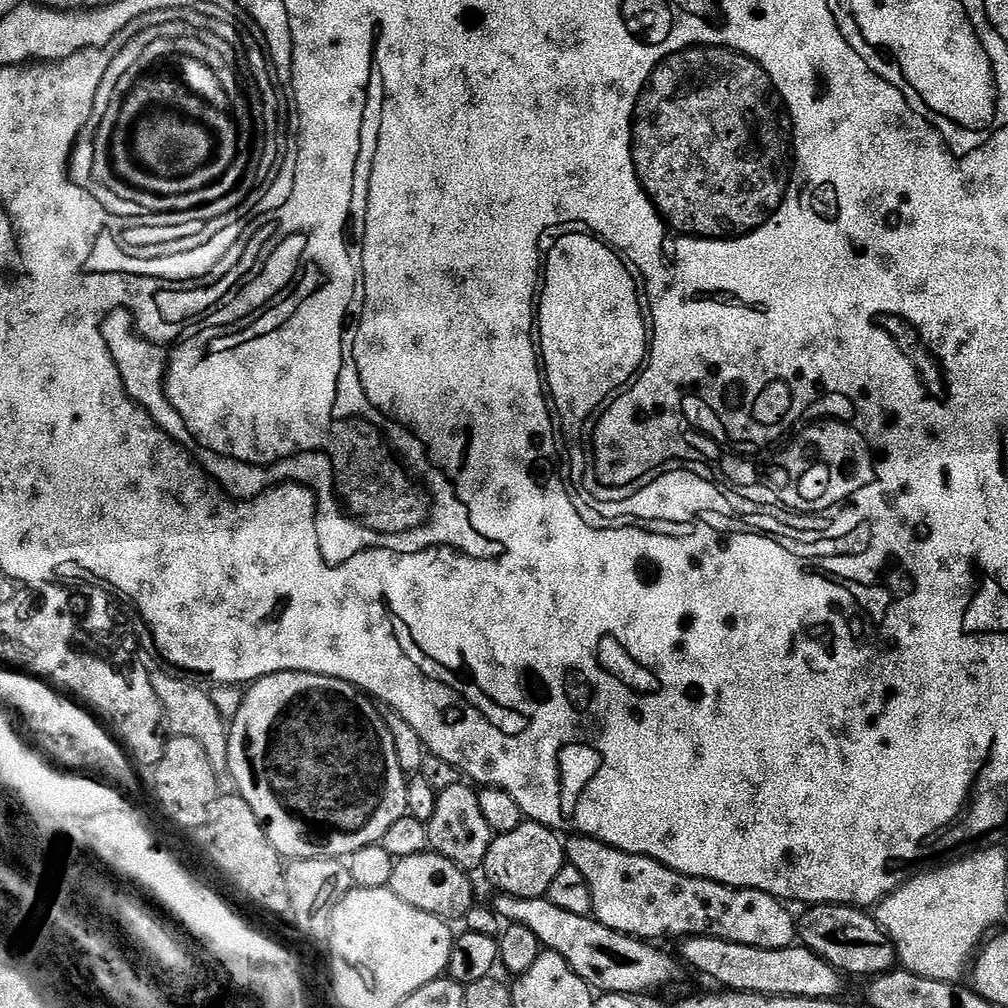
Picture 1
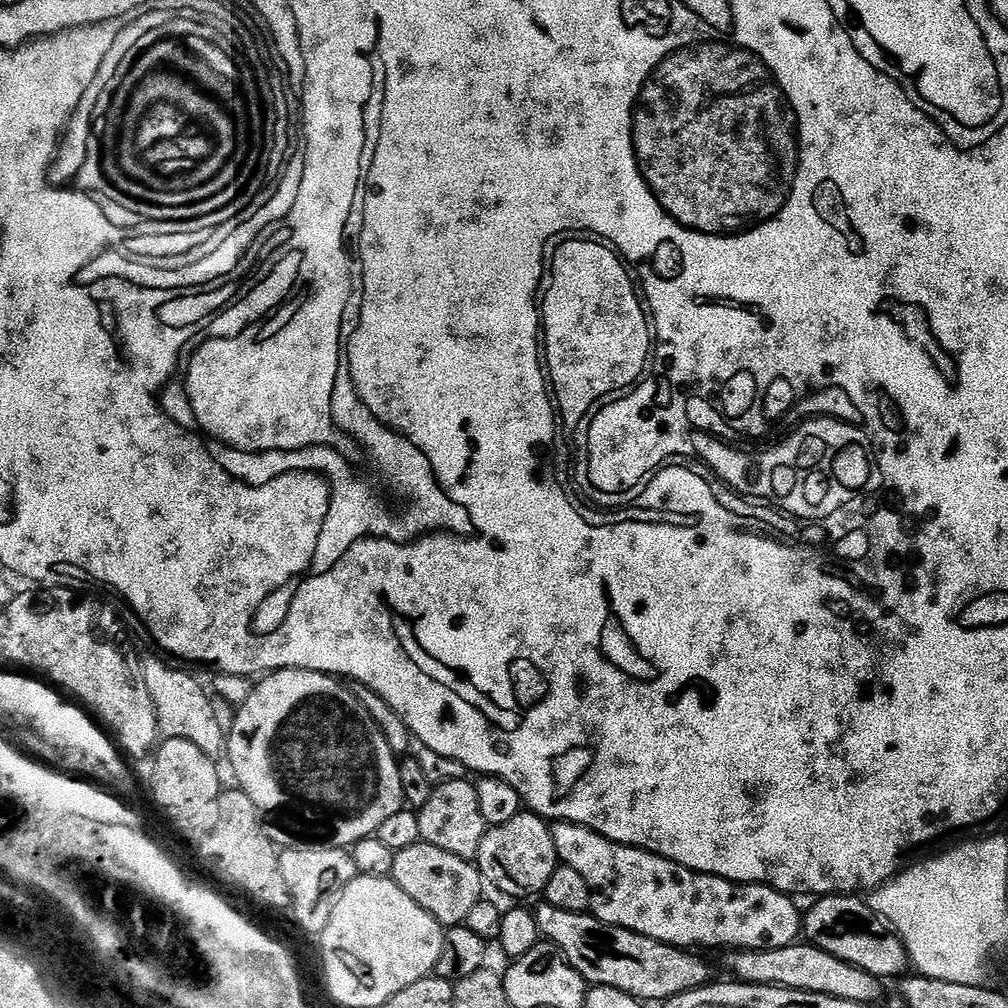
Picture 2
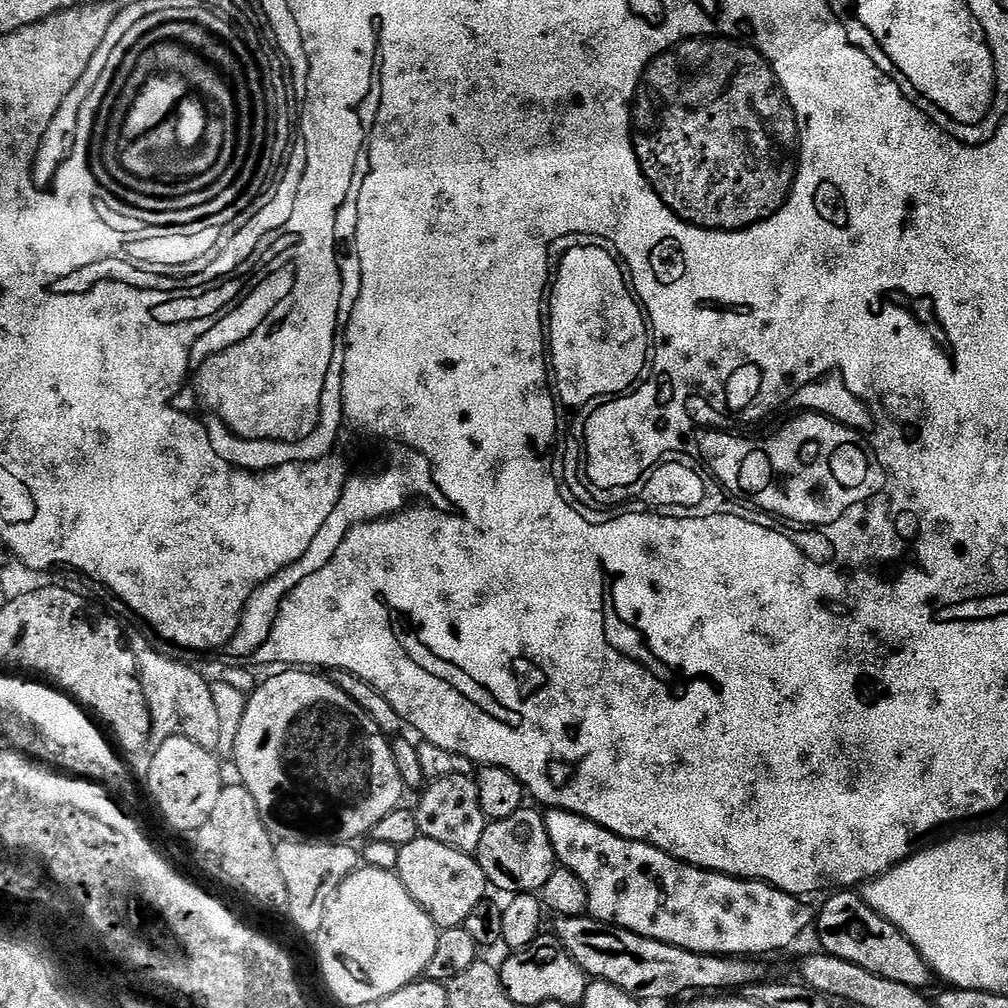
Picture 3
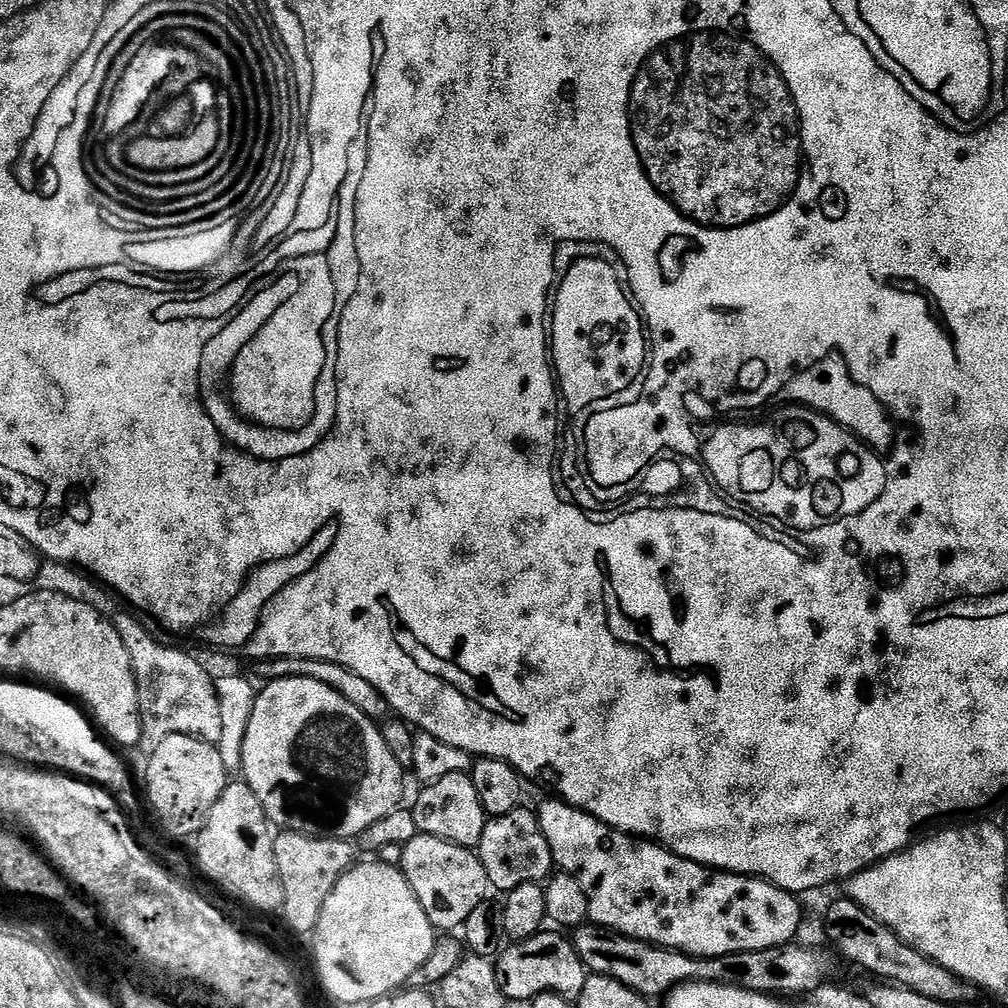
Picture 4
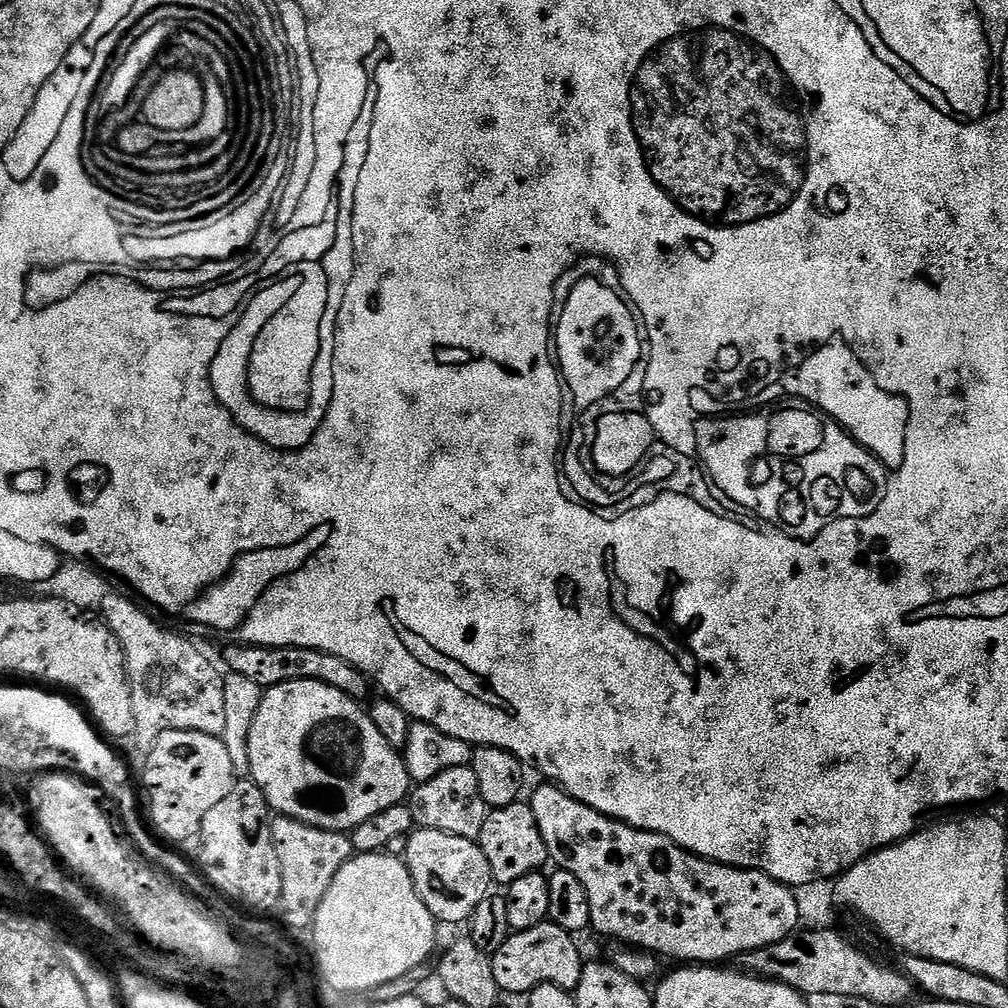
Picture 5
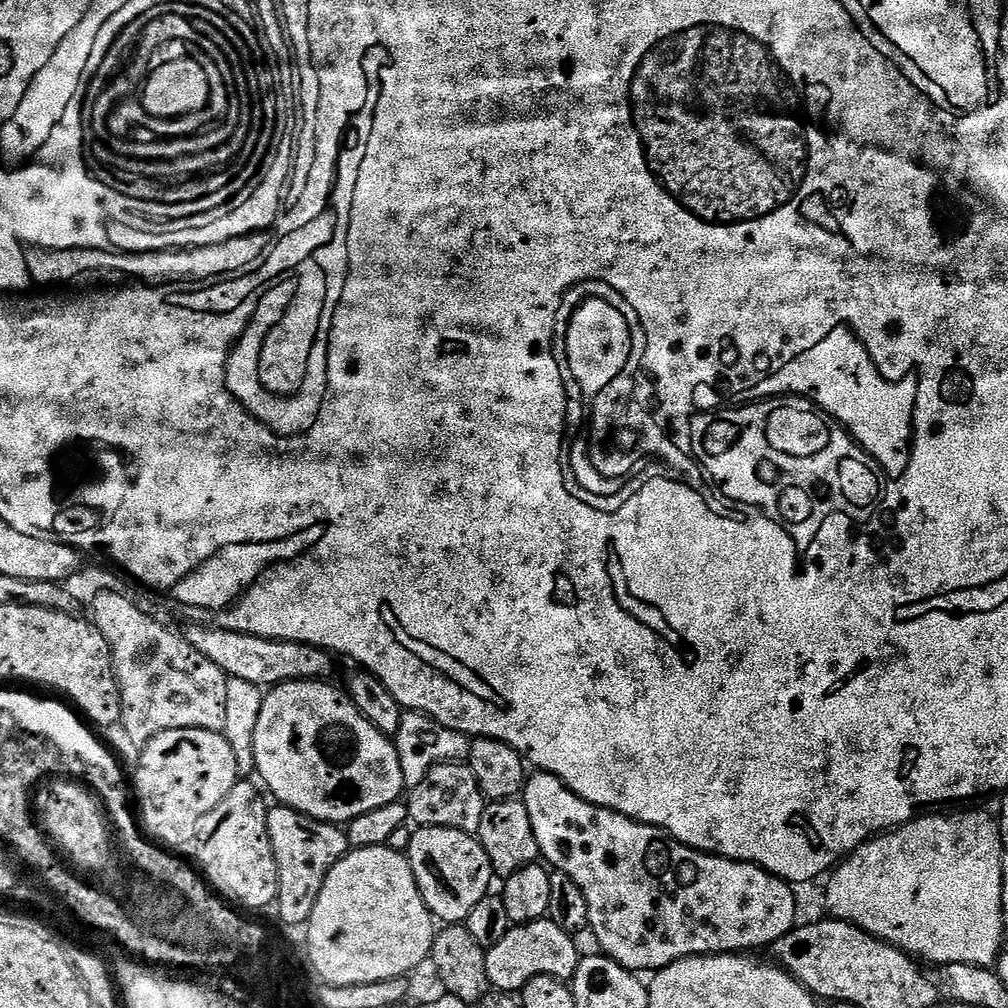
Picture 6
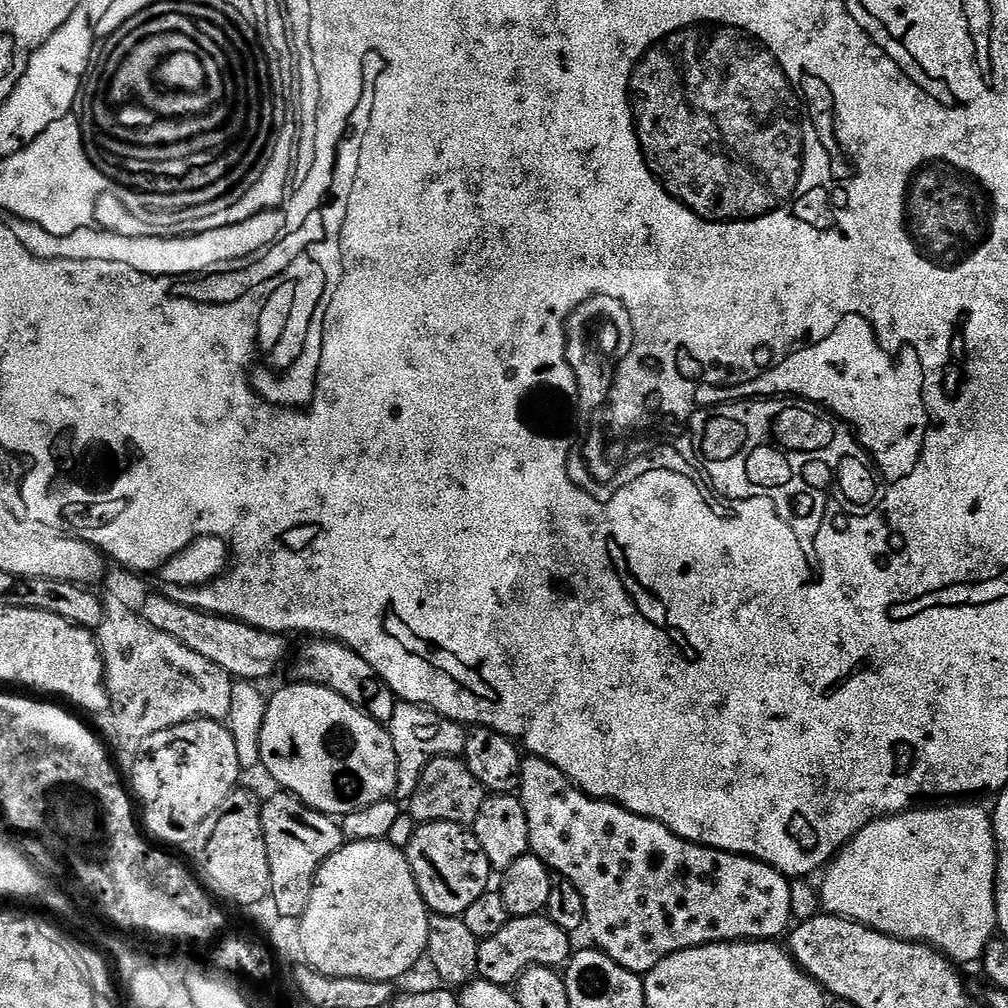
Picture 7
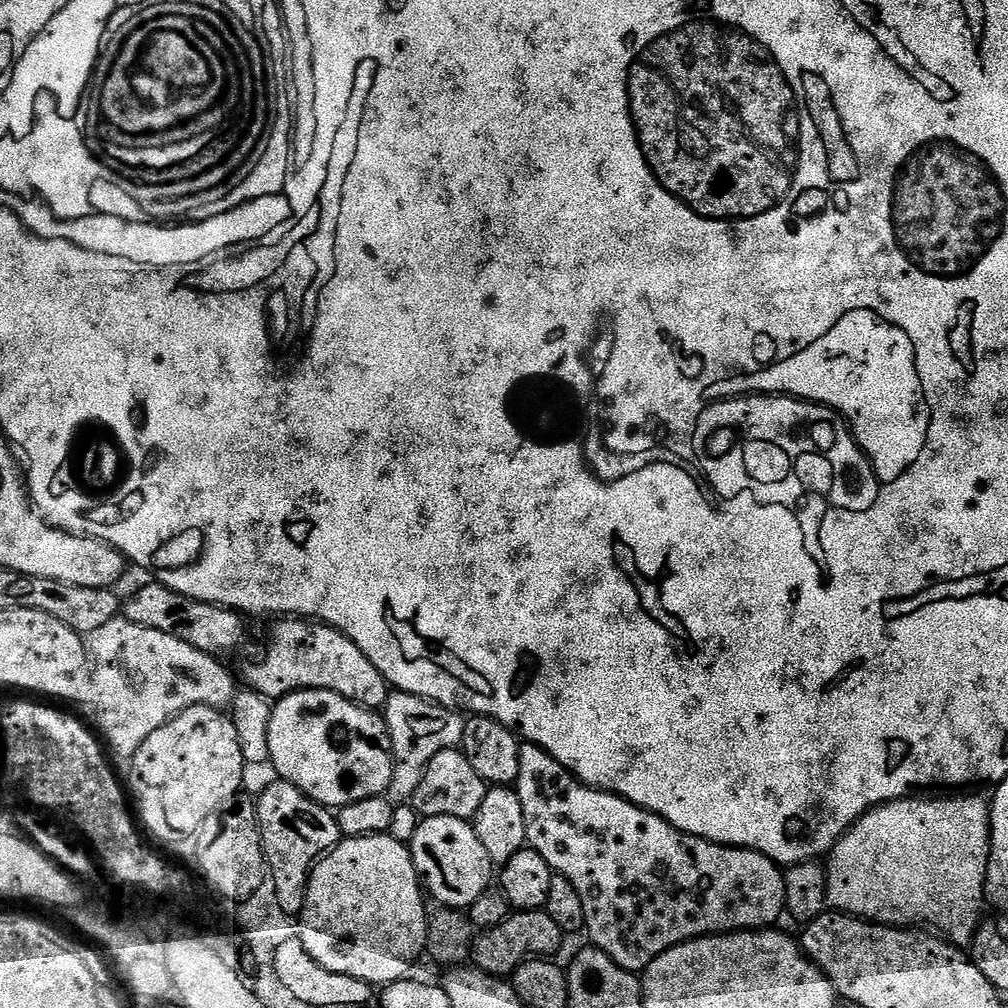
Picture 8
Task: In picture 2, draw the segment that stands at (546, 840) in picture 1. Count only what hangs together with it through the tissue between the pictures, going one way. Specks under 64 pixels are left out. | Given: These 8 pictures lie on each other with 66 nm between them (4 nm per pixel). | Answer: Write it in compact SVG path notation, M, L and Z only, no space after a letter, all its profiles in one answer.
M522 810L510 822L502 826L491 826L478 846L475 865L485 885L497 888L504 896L517 896L524 902L527 896L539 897L546 882L550 882L554 870L560 864L558 850L554 850L554 838L549 821L535 812Z

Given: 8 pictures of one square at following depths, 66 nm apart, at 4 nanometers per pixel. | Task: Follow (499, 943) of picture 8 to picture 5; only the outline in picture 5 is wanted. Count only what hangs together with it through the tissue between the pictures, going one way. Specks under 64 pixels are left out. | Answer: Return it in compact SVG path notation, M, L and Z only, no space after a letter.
M545 922L530 930L513 932L507 942L491 957L494 970L494 982L498 982L501 993L533 992L543 984L562 986L575 990L582 978L585 957L580 957L580 948L576 945L577 937L571 932Z

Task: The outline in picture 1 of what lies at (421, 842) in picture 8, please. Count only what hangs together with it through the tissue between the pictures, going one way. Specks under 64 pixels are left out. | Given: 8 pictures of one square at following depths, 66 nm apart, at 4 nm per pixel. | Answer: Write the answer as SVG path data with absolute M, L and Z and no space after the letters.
M429 850L422 854L410 854L410 858L396 860L392 870L387 887L391 888L394 894L398 894L402 902L410 902L410 906L426 914L434 914L441 918L464 918L474 907L472 884L468 881L471 880L469 873L450 862L450 858L442 858Z

